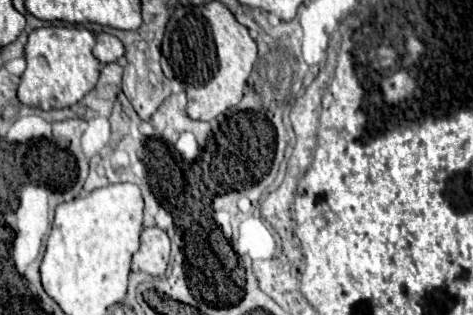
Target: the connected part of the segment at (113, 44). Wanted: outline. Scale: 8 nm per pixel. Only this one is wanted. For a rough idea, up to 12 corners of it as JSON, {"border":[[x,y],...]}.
{"border":[[100,33],[92,53],[102,65],[124,55],[118,37]]}

